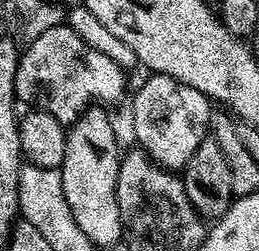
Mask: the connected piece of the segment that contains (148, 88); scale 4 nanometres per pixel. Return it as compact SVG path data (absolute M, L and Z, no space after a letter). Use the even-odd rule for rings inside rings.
M150 74L147 77L139 86L134 105L130 108L137 147L147 152L162 168L181 170L185 168L188 158L196 154L196 146L207 139L212 101L200 90L192 90L192 86L171 76Z

